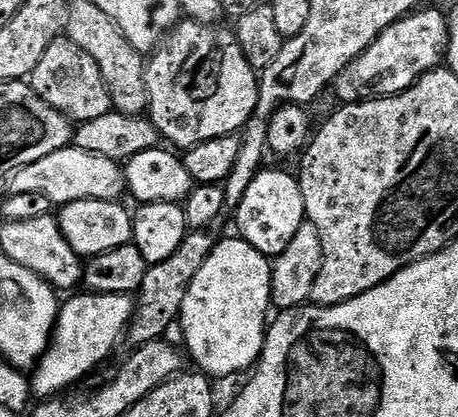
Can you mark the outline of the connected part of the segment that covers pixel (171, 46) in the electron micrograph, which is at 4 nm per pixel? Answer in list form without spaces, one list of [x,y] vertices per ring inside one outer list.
[[[188,21],[178,22],[171,32],[173,40],[166,47],[164,44],[148,60],[145,68],[147,93],[149,94],[147,118],[153,122],[162,140],[166,144],[174,143],[174,145],[169,144],[174,148],[188,149],[203,141],[237,135],[245,124],[257,114],[258,72],[253,70],[247,57],[243,57],[243,49],[239,45],[236,34],[232,30],[224,31],[225,29],[221,25],[207,27]]]

